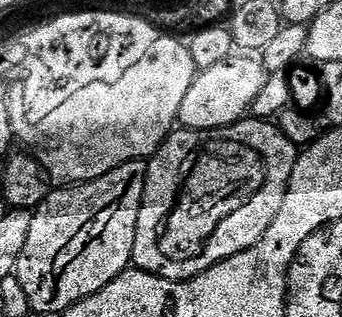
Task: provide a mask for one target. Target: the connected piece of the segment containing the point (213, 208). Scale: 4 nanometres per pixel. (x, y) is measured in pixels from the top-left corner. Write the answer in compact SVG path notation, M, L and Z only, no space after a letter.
M242 120L232 126L222 126L219 130L186 130L178 129L170 133L169 137L161 143L156 154L147 162L147 173L143 178L141 200L135 211L137 215L137 231L133 237L132 261L136 269L166 278L172 282L183 282L186 278L195 278L207 272L212 266L226 262L231 256L242 254L249 250L264 236L267 228L271 226L283 202L285 189L289 186L289 173L293 171L293 164L298 157L298 147L294 146L270 121L267 120Z

